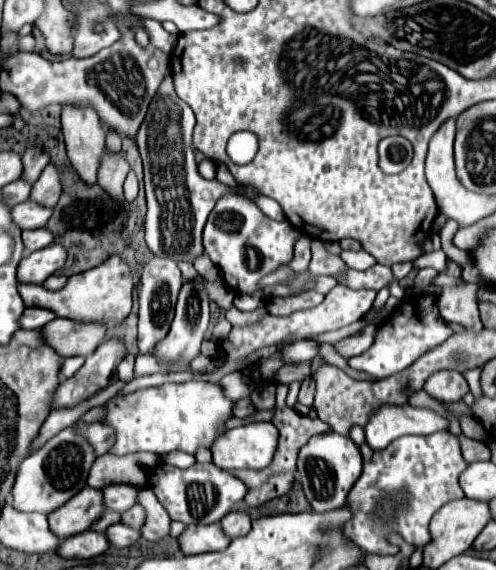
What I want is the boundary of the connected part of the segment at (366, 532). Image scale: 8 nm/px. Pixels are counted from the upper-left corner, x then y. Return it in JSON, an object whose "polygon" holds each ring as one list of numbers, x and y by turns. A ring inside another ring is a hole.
{"polygon":[[437,432,431,436,401,436,397,440,393,440,387,448,373,452,371,460,363,462,363,474,359,476,359,480,353,484,345,506,349,506,353,518,349,522,343,524,343,528,339,528,355,546,359,546,363,552,371,552,371,554,397,554,399,548,391,546,385,536,389,532,399,532,403,536,403,540,411,546,425,546,431,542,431,534,429,534,429,522,433,518,433,514,445,506,451,500,459,500,463,498,463,490,457,482,459,474,465,470,467,462,461,456,461,446,459,446,459,438,453,436,451,432],[397,494,405,494,405,500,399,500,399,506,393,506,393,514,387,518,379,518,375,514,377,506,383,500,391,500,397,498]]}

